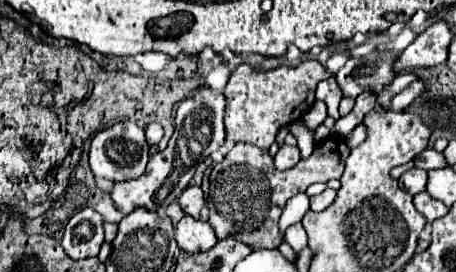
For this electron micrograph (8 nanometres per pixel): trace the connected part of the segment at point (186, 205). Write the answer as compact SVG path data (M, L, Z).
M188 187L188 189L180 195L178 203L180 203L182 211L184 211L186 215L194 217L194 219L200 217L200 209L206 205L206 201L204 201L204 193L202 193L200 187Z

